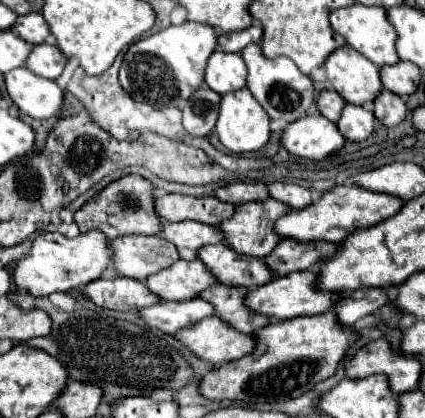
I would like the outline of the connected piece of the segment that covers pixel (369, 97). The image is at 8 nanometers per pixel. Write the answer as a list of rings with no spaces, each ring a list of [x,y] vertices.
[[[351,46],[335,50],[323,64],[331,88],[347,100],[347,104],[373,102],[379,96],[383,84],[379,78],[379,68],[369,62],[363,54],[355,52]]]

